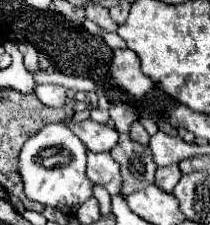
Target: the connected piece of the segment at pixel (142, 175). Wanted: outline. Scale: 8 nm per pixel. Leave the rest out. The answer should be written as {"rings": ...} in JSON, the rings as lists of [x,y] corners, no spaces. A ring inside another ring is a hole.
{"rings":[[[121,135],[119,145],[111,151],[111,157],[121,167],[121,177],[123,177],[121,195],[123,197],[153,185],[157,165],[153,163],[153,155],[149,147],[143,147],[131,141],[129,135]]]}

